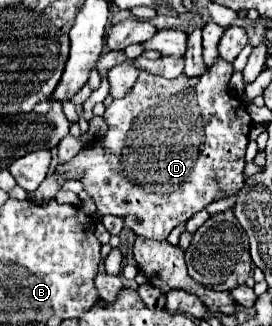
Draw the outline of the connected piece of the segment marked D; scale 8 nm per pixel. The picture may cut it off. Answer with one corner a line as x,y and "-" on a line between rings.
220,56
216,58
216,62
212,66
206,66
204,74
196,76
196,78
188,78
186,74
174,78
174,80
168,80
164,76
154,76
152,72
146,72
146,70
140,70
140,76
136,80
136,84
128,90
128,94
124,98
116,98
112,100
112,104
108,106
106,114
104,114
104,120
108,124
108,130
106,134
94,142
92,146
86,146
82,148
74,160
66,162
66,164
58,164
56,166
56,174
64,174
68,170
74,170
74,168
82,168
84,174
80,178
80,182
84,184
84,190
96,200
98,204
98,212
100,214
114,214
114,216
120,216
124,218
124,226
130,228
132,232
136,232
138,236
142,238
154,238
154,240
166,240
168,234
172,232
172,228
176,228
180,222
186,222
188,218
192,218
196,212
200,212
202,208
206,208
206,204
214,202
216,200
216,192
222,190
226,196
238,192
244,184
244,152
246,152
246,144
248,144
248,132
250,132
250,126
252,126
252,118
250,114
246,112
246,106
242,104
240,98
232,96
230,90
228,90
228,82
230,82
230,76
234,72
234,66
232,62
226,62
222,60

